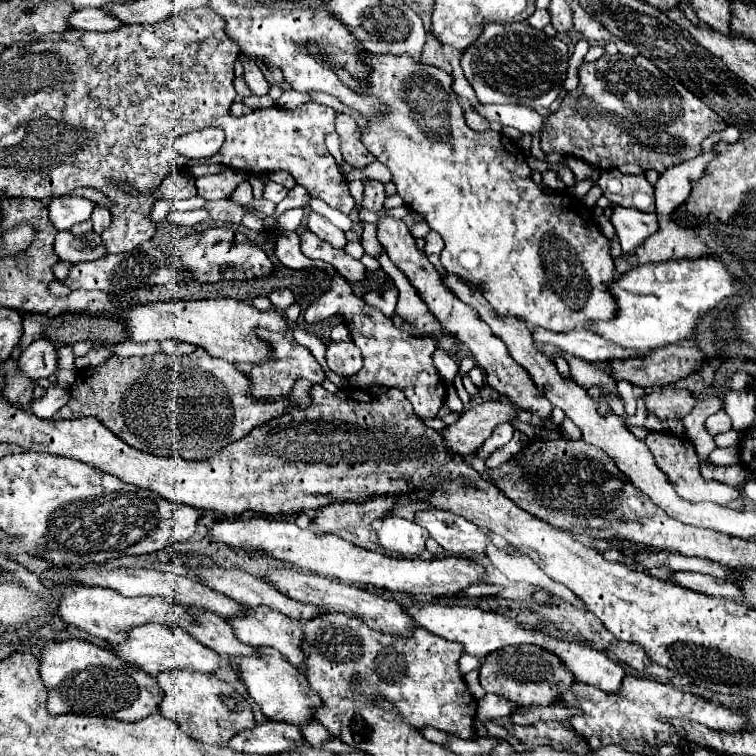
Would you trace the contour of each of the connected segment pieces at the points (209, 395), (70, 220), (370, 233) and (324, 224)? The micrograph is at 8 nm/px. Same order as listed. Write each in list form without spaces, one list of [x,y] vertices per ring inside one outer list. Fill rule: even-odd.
[[[196,348],[192,354],[186,356],[174,356],[166,352],[158,352],[154,356],[144,358],[110,356],[100,366],[82,368],[76,372],[76,382],[70,388],[70,402],[62,406],[52,418],[62,420],[94,416],[120,440],[124,440],[128,446],[134,446],[136,450],[154,456],[182,456],[186,460],[204,460],[210,450],[222,448],[228,438],[230,442],[244,438],[252,428],[282,416],[290,406],[308,408],[312,404],[310,388],[312,384],[308,380],[296,380],[294,388],[290,390],[290,396],[282,400],[258,400],[250,394],[250,378],[244,372],[240,372],[234,364],[222,358],[210,356],[204,348]]]
[[[58,196],[50,200],[48,204],[48,216],[50,222],[58,230],[70,230],[76,222],[90,220],[94,202],[86,198],[74,198],[74,196]]]
[[[366,224],[366,230],[362,232],[362,246],[364,246],[364,250],[366,250],[366,254],[370,254],[370,256],[380,256],[382,254],[382,244],[378,242],[378,238],[376,238],[376,226],[372,226],[372,224]]]
[[[312,212],[312,214],[308,216],[306,224],[308,224],[308,228],[310,228],[316,236],[320,236],[324,242],[332,244],[334,248],[344,248],[344,246],[346,246],[346,236],[344,236],[344,232],[342,232],[340,228],[336,228],[332,222],[328,222],[326,218],[322,218],[322,216],[318,216],[318,214]]]

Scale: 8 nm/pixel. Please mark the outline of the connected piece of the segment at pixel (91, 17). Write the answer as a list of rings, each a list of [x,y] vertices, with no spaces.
[[[82,8],[82,10],[74,10],[70,14],[70,26],[72,28],[82,28],[82,30],[108,32],[112,28],[120,28],[122,22],[116,20],[114,16],[106,14],[104,10],[98,10],[98,8]]]

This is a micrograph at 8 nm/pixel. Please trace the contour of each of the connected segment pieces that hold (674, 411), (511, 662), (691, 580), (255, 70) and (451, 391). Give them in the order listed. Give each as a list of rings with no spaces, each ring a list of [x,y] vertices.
[[[658,388],[656,392],[646,394],[646,410],[654,416],[666,420],[666,418],[684,418],[690,414],[690,408],[694,408],[694,394],[690,390],[680,388]]]
[[[516,646],[498,650],[484,658],[480,666],[480,684],[486,692],[498,694],[518,706],[550,706],[562,692],[570,690],[574,676],[560,664],[554,654],[548,654],[538,646]]]
[[[674,572],[670,576],[672,582],[676,582],[678,586],[686,586],[694,592],[700,594],[708,594],[708,596],[718,596],[718,598],[732,598],[736,602],[742,602],[742,590],[740,586],[736,586],[734,582],[728,580],[720,580],[714,576],[706,576],[706,574],[692,574],[692,572]]]
[[[243,62],[243,68],[243,78],[246,80],[246,84],[250,86],[252,94],[256,94],[256,96],[268,94],[270,88],[268,88],[268,82],[266,82],[264,74],[260,72],[260,68],[254,62]]]
[[[446,384],[446,404],[450,406],[450,410],[452,412],[462,412],[464,410],[464,404],[462,404],[462,400],[458,398],[458,394],[456,394],[456,388],[452,386],[452,384]]]

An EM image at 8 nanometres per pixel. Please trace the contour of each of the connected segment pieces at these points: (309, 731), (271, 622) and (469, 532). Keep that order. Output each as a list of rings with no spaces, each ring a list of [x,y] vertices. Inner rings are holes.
[[[314,720],[314,724],[306,724],[306,726],[302,726],[300,732],[302,732],[302,736],[304,736],[312,746],[320,746],[322,740],[330,738],[328,730],[326,730],[320,722],[316,722],[316,720]]]
[[[248,608],[246,616],[234,616],[230,618],[230,624],[242,642],[250,646],[276,648],[294,666],[304,662],[300,648],[300,622],[290,620],[282,612],[274,612],[272,608]]]
[[[428,508],[428,532],[430,538],[456,556],[484,554],[486,544],[490,542],[476,524],[438,508]]]

